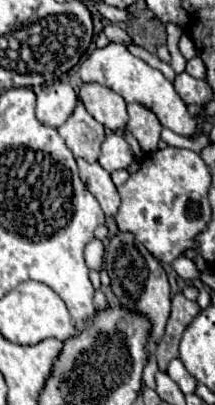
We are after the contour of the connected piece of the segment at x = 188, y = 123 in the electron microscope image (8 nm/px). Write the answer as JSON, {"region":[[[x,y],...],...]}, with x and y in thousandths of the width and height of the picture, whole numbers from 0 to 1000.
{"region":[[[507,106],[479,121],[442,121],[367,165],[367,185],[386,205],[470,205],[507,220],[526,220],[535,230],[553,230],[581,254],[656,254],[665,264],[684,264],[693,274],[712,274],[749,309],[814,323],[823,333],[898,333],[907,323],[907,294],[879,284],[870,259],[851,254],[851,244],[823,235],[823,225],[805,220],[805,205],[721,165],[684,160],[674,151],[656,151],[647,141],[619,141],[581,111],[563,106]]]}

